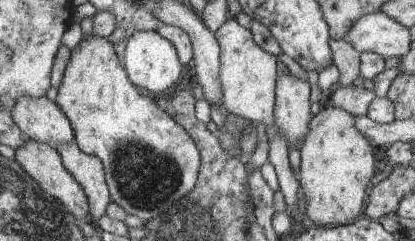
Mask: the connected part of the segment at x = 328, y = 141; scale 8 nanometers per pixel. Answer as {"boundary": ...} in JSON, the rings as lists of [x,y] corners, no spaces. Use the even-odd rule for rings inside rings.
{"boundary":[[[327,105],[310,121],[310,132],[300,151],[301,187],[307,198],[306,214],[317,225],[345,225],[365,212],[367,189],[375,175],[375,149],[371,140],[357,127],[357,116],[345,108]]]}

